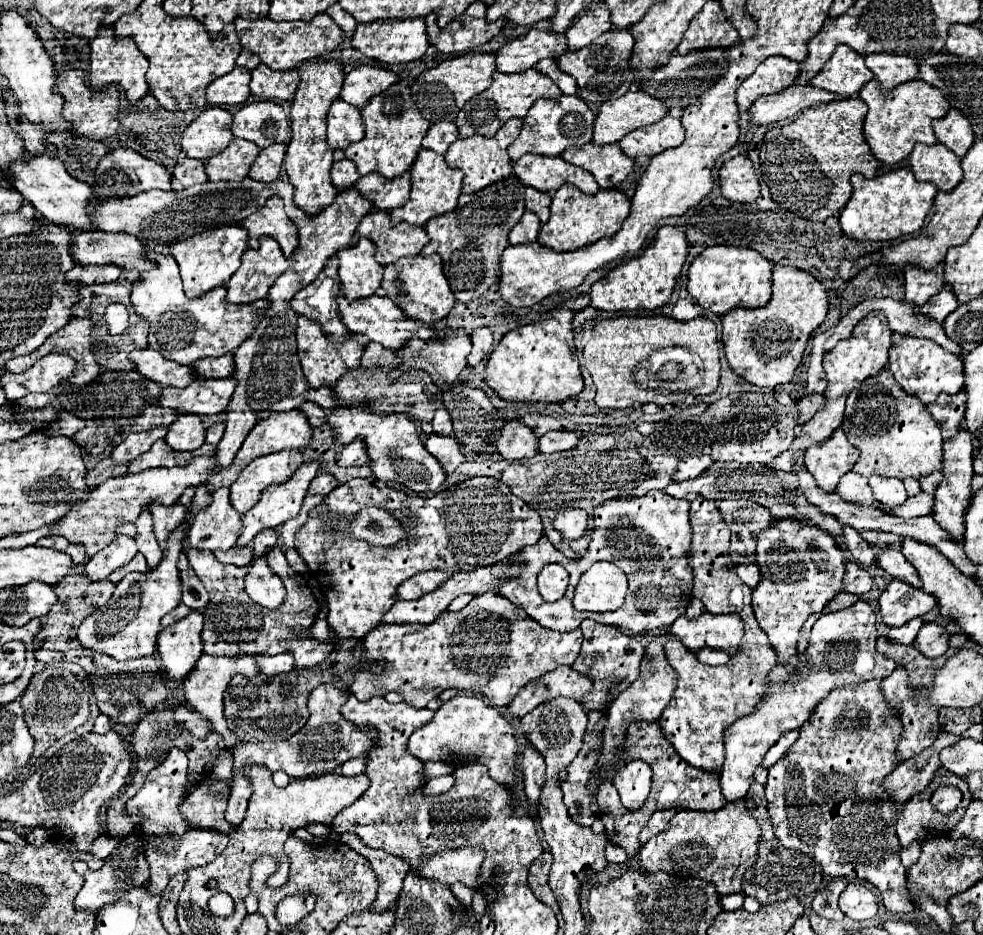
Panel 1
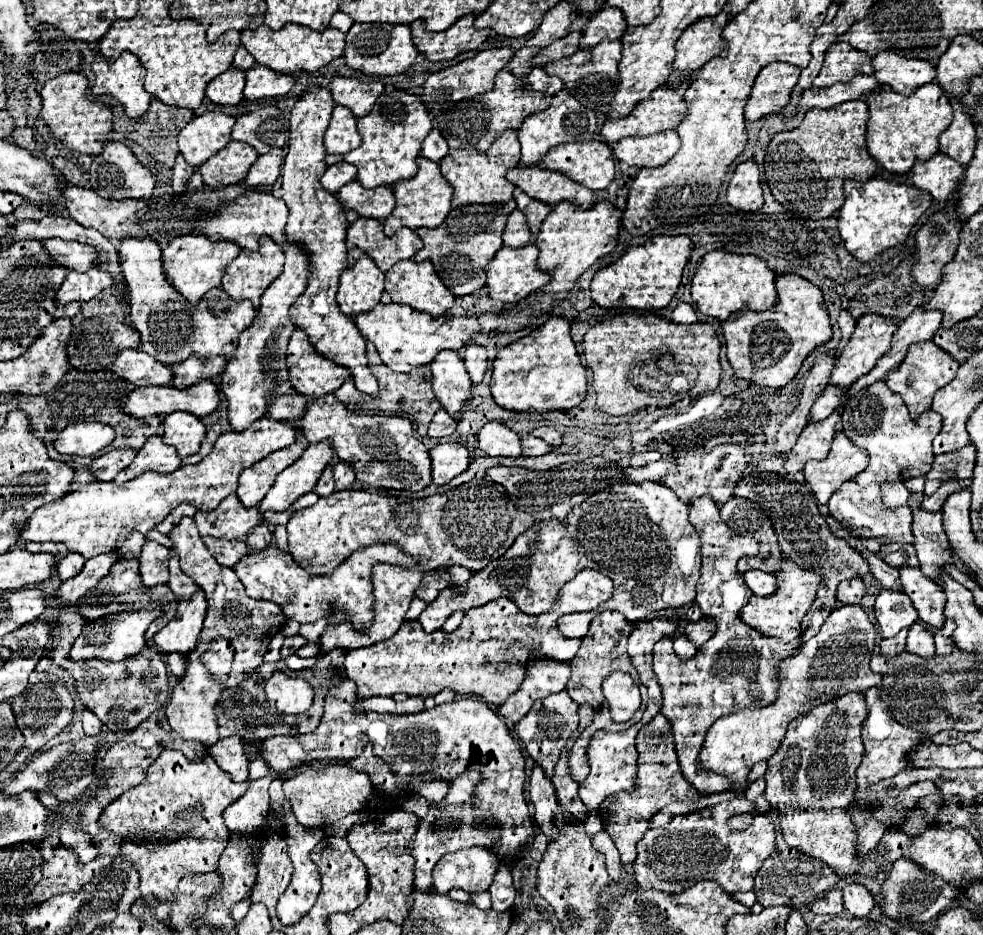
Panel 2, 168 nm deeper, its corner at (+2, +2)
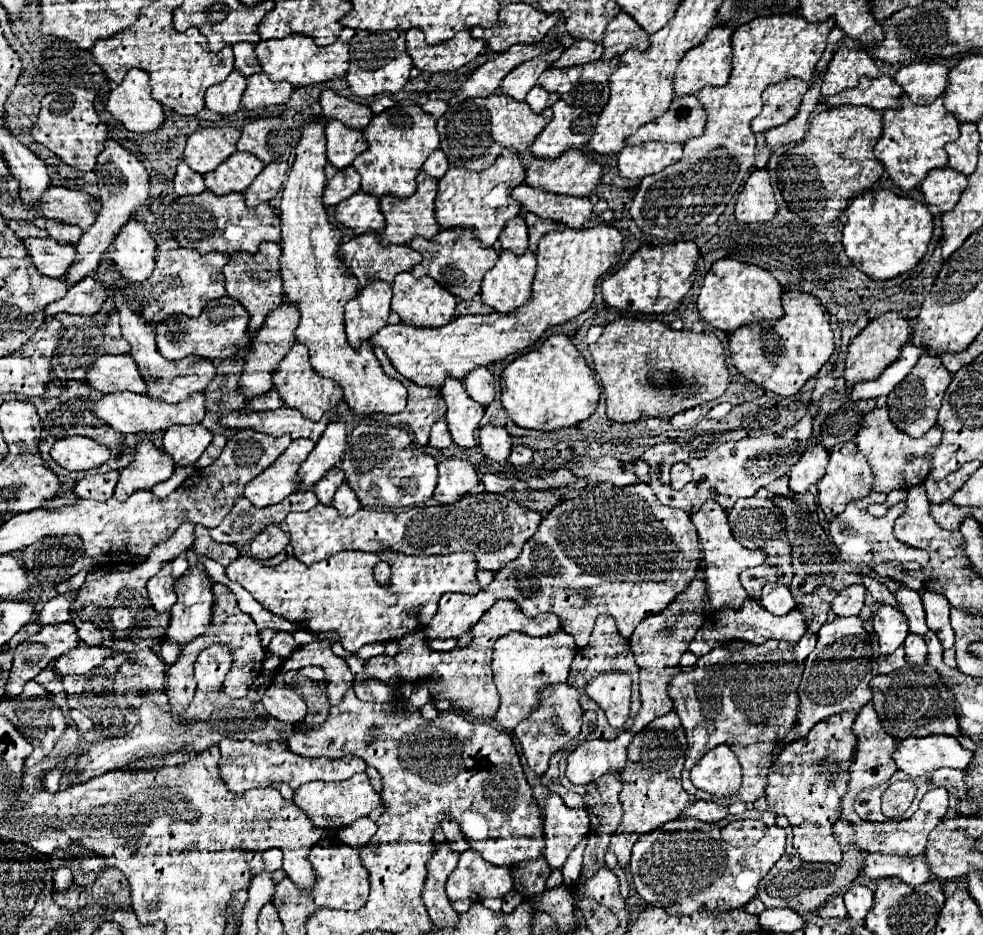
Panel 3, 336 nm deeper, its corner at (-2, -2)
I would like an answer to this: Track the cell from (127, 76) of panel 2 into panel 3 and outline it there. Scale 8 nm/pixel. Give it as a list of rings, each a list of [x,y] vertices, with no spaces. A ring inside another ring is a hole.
[[[132,68],[124,82],[110,92],[106,110],[130,132],[156,132],[164,124],[166,116],[162,104],[158,104],[150,92],[148,72]]]

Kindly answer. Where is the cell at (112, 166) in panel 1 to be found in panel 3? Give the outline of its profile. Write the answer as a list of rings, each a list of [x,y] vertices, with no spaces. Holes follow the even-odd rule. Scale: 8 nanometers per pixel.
[[[112,138],[106,140],[106,148],[100,152],[94,172],[98,176],[102,210],[98,212],[98,218],[92,224],[92,228],[88,232],[84,232],[82,240],[76,246],[76,264],[72,264],[68,276],[64,278],[64,282],[66,282],[68,288],[72,284],[78,284],[84,276],[88,276],[90,272],[96,270],[96,266],[90,266],[90,264],[98,262],[98,256],[102,252],[106,252],[106,248],[114,242],[114,236],[132,218],[134,210],[148,200],[148,190],[150,190],[148,178],[150,176],[148,176],[144,164],[134,154],[130,154],[126,148],[122,148],[116,140],[112,140]]]

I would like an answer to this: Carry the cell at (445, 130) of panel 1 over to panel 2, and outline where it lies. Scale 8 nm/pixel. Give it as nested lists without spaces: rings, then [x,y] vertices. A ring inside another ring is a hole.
[[[432,128],[430,134],[426,136],[426,140],[422,142],[422,156],[432,162],[440,162],[448,152],[450,152],[450,148],[448,148],[448,142],[444,140],[442,132],[438,128]]]

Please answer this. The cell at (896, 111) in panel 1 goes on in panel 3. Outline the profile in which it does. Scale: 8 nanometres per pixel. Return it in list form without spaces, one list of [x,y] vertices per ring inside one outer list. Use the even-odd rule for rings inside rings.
[[[944,96],[936,98],[934,104],[902,104],[898,110],[884,110],[884,132],[878,144],[874,146],[874,156],[882,162],[892,182],[902,190],[914,190],[934,168],[948,166],[948,154],[944,146],[958,140],[958,120],[944,108]]]

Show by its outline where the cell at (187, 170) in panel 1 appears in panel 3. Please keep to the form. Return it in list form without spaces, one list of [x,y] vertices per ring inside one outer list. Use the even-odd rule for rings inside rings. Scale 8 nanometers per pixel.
[[[180,162],[178,168],[176,168],[176,176],[174,176],[174,190],[178,196],[184,196],[184,194],[198,194],[198,192],[204,192],[206,186],[204,186],[204,178],[200,174],[196,174],[194,170],[188,168],[186,162]]]

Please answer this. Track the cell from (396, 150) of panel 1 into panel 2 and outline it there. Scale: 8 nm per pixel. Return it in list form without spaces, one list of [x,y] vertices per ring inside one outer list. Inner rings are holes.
[[[392,90],[382,94],[372,112],[358,118],[358,132],[362,144],[356,150],[344,154],[344,160],[358,168],[358,182],[364,188],[390,186],[398,180],[412,178],[418,172],[416,158],[420,156],[420,144],[432,130],[432,118],[422,106],[418,96],[404,90]]]

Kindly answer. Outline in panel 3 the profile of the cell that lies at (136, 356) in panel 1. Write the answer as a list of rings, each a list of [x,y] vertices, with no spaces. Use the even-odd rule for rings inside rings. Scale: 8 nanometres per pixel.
[[[100,356],[96,358],[94,366],[86,372],[84,382],[88,382],[92,388],[108,394],[108,392],[134,392],[144,394],[146,382],[140,376],[136,362],[132,356]]]

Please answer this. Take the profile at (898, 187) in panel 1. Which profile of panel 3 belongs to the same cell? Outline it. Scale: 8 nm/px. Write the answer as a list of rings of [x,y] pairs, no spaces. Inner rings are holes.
[[[892,190],[864,192],[850,200],[842,246],[852,264],[872,280],[890,280],[910,272],[926,254],[934,230],[928,208],[912,198],[896,196]]]

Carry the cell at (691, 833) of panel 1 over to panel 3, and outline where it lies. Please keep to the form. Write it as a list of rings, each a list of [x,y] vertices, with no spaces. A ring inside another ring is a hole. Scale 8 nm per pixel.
[[[766,810],[762,812],[762,818],[758,818],[766,824],[764,840],[748,848],[732,848],[720,837],[721,829],[730,823],[730,820],[735,820],[732,815],[726,818],[729,822],[724,818],[711,824],[680,816],[658,828],[666,832],[654,830],[640,836],[640,840],[634,844],[630,860],[630,872],[636,892],[650,906],[660,906],[670,916],[692,914],[700,908],[718,914],[748,904],[756,896],[760,880],[784,854],[786,832],[776,826],[776,816]]]

